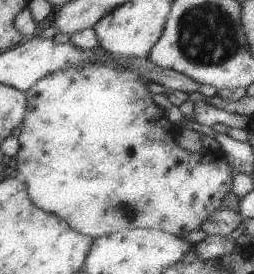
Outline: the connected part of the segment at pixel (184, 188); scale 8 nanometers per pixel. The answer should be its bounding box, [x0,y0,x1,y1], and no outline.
[17,61,236,238]

